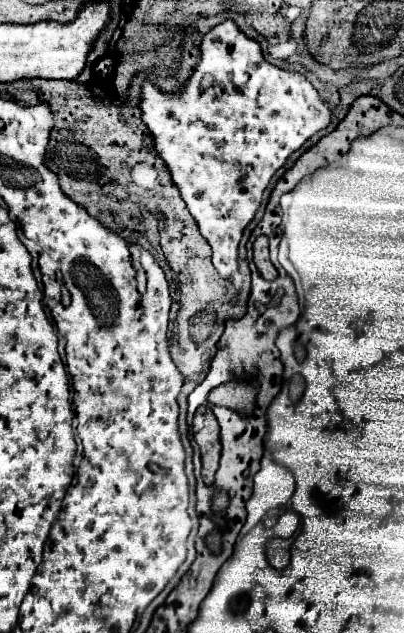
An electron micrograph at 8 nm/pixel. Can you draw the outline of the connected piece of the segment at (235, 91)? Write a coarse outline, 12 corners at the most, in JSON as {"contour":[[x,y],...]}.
{"contour":[[234,20],[174,94],[154,150],[222,278],[270,178],[330,124],[304,74]]}

